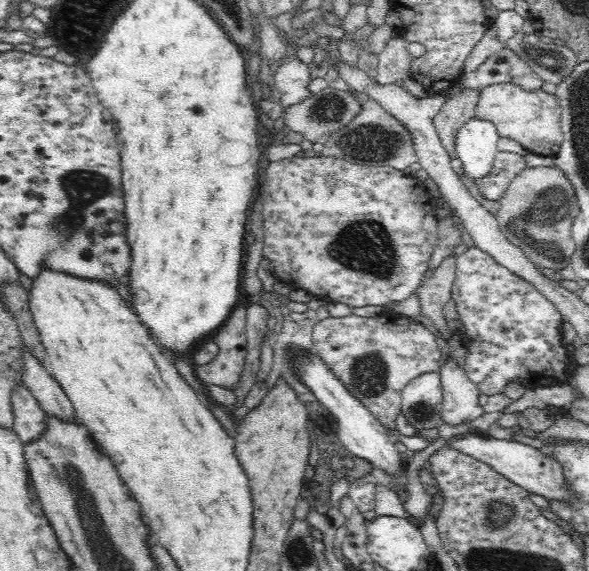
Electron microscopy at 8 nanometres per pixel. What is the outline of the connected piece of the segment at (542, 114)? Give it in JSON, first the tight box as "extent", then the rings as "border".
{"extent":[470,83,559,154],"border":[[[489,83],[474,89],[470,113],[475,118],[490,122],[499,135],[515,139],[527,150],[541,154],[545,150],[549,152],[551,144],[559,138],[556,108],[554,95],[541,89],[525,92],[512,84]]]}

